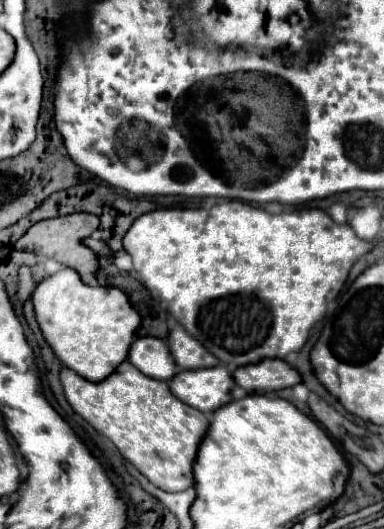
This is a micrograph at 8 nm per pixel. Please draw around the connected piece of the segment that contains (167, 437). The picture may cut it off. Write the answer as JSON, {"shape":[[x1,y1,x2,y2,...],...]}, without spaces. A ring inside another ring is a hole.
{"shape":[[123,361,105,381,91,383,71,369,61,371,61,383,71,407,99,433,109,437,155,487,177,493,195,485,193,465,197,449,209,429,205,413,179,401,167,381,151,379]]}

